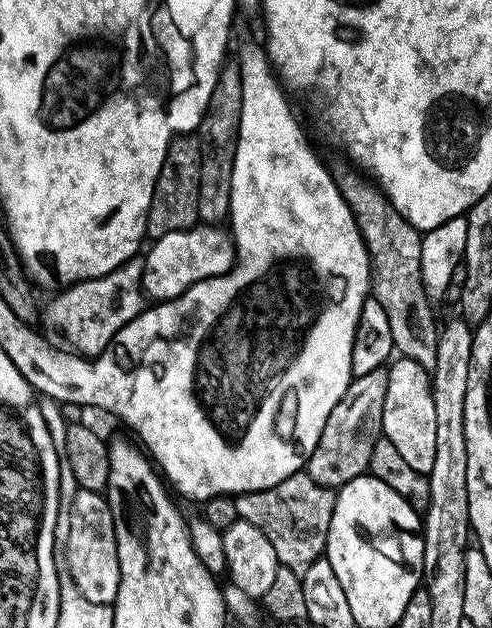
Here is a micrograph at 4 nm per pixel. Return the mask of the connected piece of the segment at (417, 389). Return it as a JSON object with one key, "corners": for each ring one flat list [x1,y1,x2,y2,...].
{"corners":[[405,356,388,366,388,381,382,409,382,434,399,449,403,461,421,474,430,474,435,461,436,409,432,396,430,372]]}

